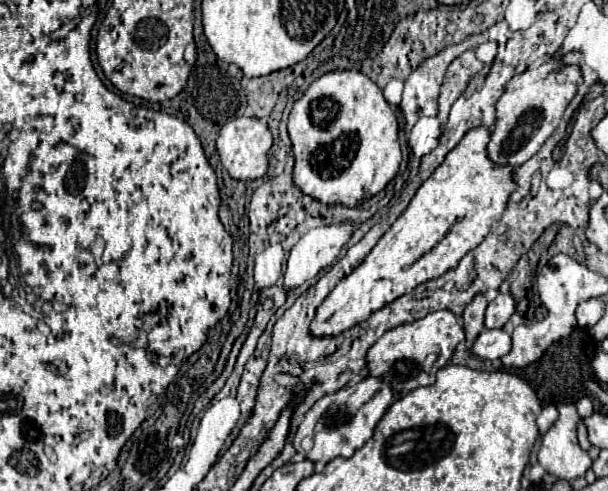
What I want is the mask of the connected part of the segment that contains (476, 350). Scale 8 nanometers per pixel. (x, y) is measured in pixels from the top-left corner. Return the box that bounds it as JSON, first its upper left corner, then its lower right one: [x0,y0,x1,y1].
[471,328,511,360]

